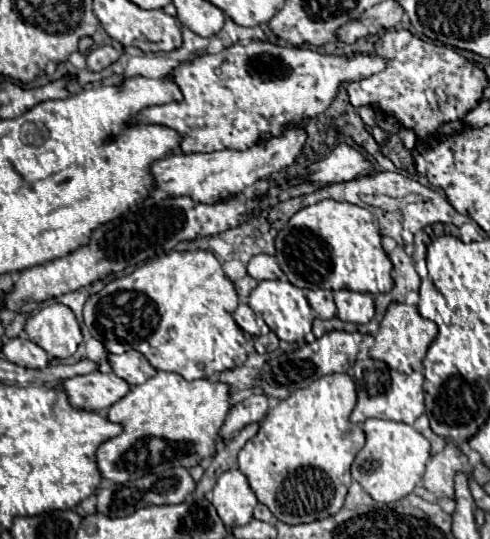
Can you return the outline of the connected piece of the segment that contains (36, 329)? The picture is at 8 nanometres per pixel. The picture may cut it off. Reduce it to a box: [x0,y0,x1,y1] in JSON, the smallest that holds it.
[24,303,82,359]

